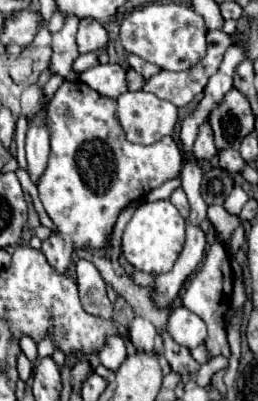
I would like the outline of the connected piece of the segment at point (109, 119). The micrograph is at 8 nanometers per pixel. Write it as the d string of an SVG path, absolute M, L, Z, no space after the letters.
M65 80L55 92L53 100L49 102L47 114L49 114L49 130L51 130L51 154L45 174L41 176L41 182L37 182L37 190L45 206L45 212L57 226L59 234L57 236L53 234L47 240L43 240L40 251L45 254L47 262L61 274L69 266L75 246L109 248L111 232L119 212L125 206L129 206L133 200L145 196L149 190L177 176L181 170L181 150L171 136L161 138L151 146L131 144L117 122L115 100L99 96L81 80Z

